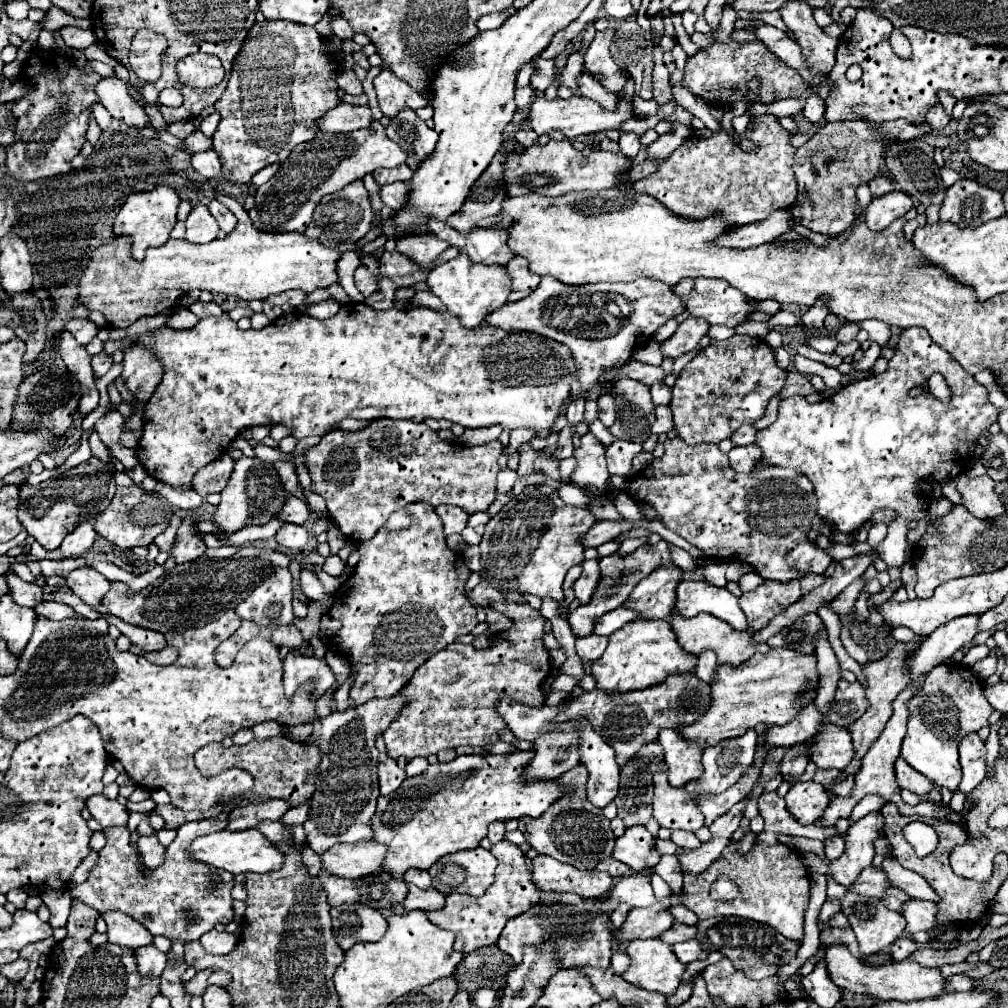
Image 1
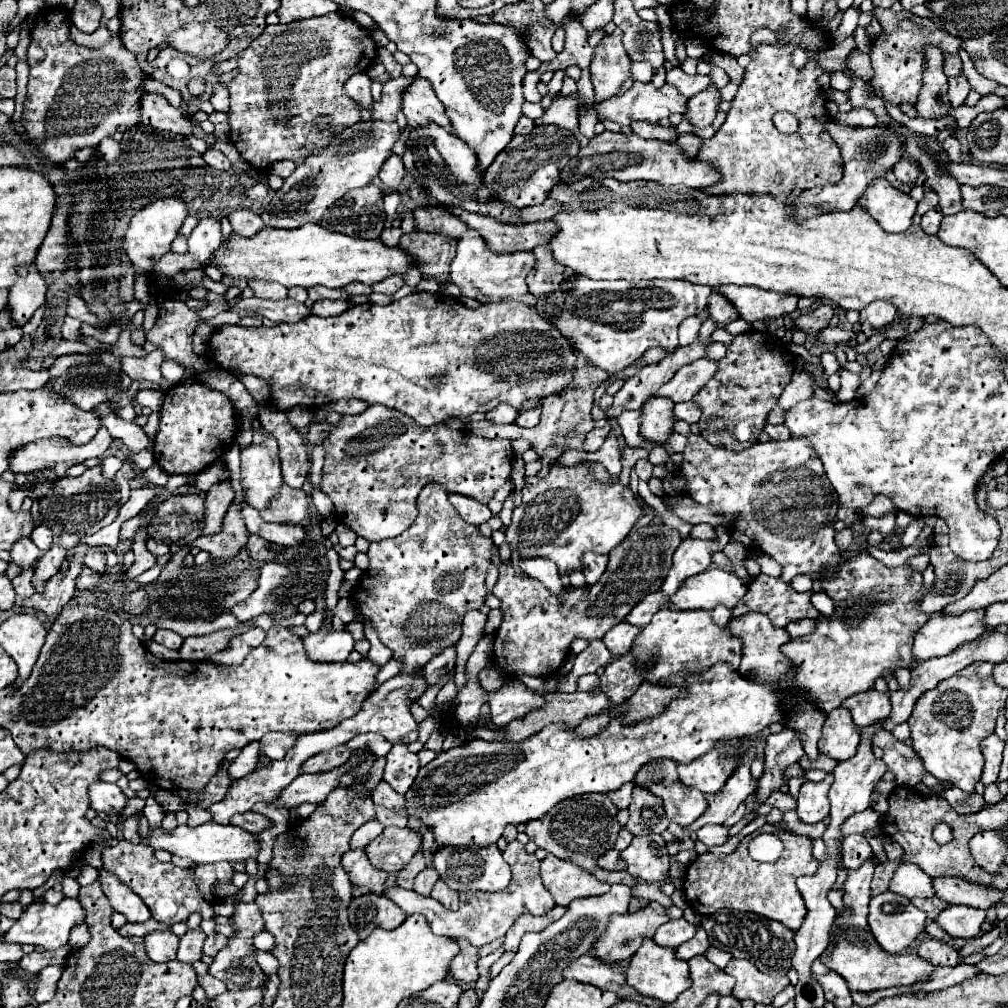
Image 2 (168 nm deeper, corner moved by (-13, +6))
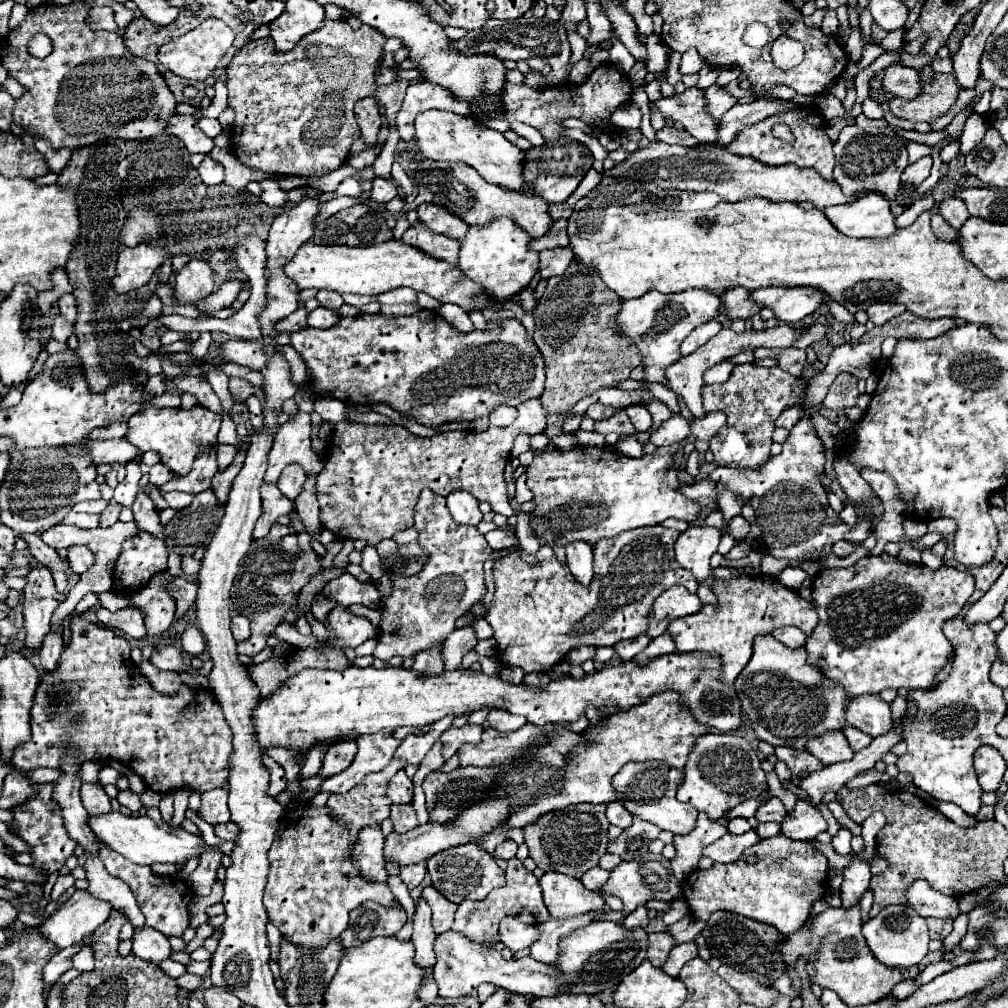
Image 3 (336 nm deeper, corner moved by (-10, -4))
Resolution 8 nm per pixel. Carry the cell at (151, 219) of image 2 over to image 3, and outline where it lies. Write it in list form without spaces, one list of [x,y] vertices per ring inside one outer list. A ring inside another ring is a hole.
[[[136,245],[126,247],[118,253],[116,275],[112,279],[112,287],[116,293],[128,293],[142,285],[148,285],[156,269],[168,259],[166,245]]]

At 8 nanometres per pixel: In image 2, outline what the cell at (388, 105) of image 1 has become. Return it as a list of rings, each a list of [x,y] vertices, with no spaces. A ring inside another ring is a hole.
[[[415,77],[401,95],[401,111],[405,113],[409,127],[417,127],[421,123],[437,123],[453,133],[453,127],[445,115],[445,107],[437,99],[435,91],[423,77]]]

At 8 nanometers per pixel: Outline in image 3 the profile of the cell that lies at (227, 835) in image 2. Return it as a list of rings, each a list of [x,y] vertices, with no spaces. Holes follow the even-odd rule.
[[[110,811],[106,815],[88,815],[86,823],[94,831],[94,835],[110,847],[112,851],[124,855],[126,859],[138,863],[138,865],[154,865],[154,863],[182,863],[192,857],[200,857],[206,849],[202,839],[198,835],[192,835],[184,831],[182,827],[170,827],[166,823],[154,823],[146,815],[122,815],[120,811]]]

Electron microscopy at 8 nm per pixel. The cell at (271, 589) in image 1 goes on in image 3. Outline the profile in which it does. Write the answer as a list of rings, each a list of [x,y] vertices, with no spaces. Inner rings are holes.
[[[236,615],[236,617],[232,619],[232,635],[234,635],[234,639],[236,639],[238,643],[240,643],[240,641],[246,641],[246,639],[250,637],[250,623],[248,623],[246,617]]]

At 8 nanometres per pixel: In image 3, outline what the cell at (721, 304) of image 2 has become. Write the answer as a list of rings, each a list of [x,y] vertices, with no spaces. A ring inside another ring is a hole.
[[[734,287],[730,291],[726,291],[722,297],[722,305],[726,305],[726,317],[728,319],[750,319],[754,317],[762,305],[758,305],[752,297],[750,297],[752,291],[748,289],[742,289],[742,287]]]

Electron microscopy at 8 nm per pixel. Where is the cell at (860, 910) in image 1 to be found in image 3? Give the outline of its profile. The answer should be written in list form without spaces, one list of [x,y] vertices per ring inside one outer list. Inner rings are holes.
[[[888,905],[884,907],[874,919],[870,919],[864,927],[862,927],[862,935],[866,939],[868,949],[872,951],[872,955],[886,967],[892,969],[910,969],[914,965],[918,965],[926,953],[928,953],[928,927],[926,927],[926,919],[922,919],[914,909],[904,907],[904,905]]]

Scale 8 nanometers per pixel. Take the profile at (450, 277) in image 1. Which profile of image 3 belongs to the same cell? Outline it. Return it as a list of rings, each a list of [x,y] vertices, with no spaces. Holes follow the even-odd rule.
[[[496,217],[490,221],[490,225],[470,227],[466,237],[462,239],[458,265],[462,267],[466,277],[484,285],[490,295],[494,295],[496,299],[508,299],[526,289],[538,271],[538,251],[532,251],[528,247],[530,241],[532,237],[512,219]]]

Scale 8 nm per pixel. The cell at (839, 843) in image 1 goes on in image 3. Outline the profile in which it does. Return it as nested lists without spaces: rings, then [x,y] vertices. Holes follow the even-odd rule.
[[[854,857],[850,865],[844,869],[844,883],[840,887],[840,899],[842,899],[844,909],[850,909],[860,903],[862,895],[868,891],[870,877],[872,875],[870,875],[868,863]]]

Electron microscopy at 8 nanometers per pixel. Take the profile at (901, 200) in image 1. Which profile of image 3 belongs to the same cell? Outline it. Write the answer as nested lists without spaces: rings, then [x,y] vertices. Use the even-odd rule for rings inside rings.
[[[870,193],[850,205],[826,207],[824,215],[840,233],[848,237],[888,237],[896,231],[890,199],[876,193]]]

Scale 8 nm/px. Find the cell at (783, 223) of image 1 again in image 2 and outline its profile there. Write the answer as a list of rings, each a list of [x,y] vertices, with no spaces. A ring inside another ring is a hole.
[[[827,121],[825,123],[827,133],[835,139],[835,143],[841,149],[841,155],[847,157],[845,161],[845,173],[843,179],[835,185],[825,185],[819,189],[805,189],[799,199],[795,199],[791,203],[793,207],[793,219],[809,219],[813,215],[819,215],[821,211],[849,211],[857,199],[863,195],[865,187],[875,179],[875,177],[883,177],[887,171],[893,169],[893,165],[901,159],[903,151],[901,151],[901,139],[891,131],[885,131],[883,127],[849,127],[849,125],[839,125],[835,121]]]

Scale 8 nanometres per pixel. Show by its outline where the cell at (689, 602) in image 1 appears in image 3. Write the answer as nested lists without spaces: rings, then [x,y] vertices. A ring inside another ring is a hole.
[[[678,585],[666,589],[654,601],[654,609],[650,611],[650,629],[646,633],[650,637],[658,637],[668,629],[670,621],[686,615],[694,615],[700,611],[700,607],[702,603],[696,593],[688,593]]]

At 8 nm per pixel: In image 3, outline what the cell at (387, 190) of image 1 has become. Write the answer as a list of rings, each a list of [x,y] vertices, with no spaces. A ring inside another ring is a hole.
[[[566,219],[554,221],[550,233],[546,233],[546,237],[534,239],[534,241],[530,243],[530,247],[532,247],[534,251],[544,251],[544,249],[554,249],[554,247],[566,247],[566,245],[570,243],[570,241],[568,241],[566,227],[568,227],[568,221],[566,221]]]

